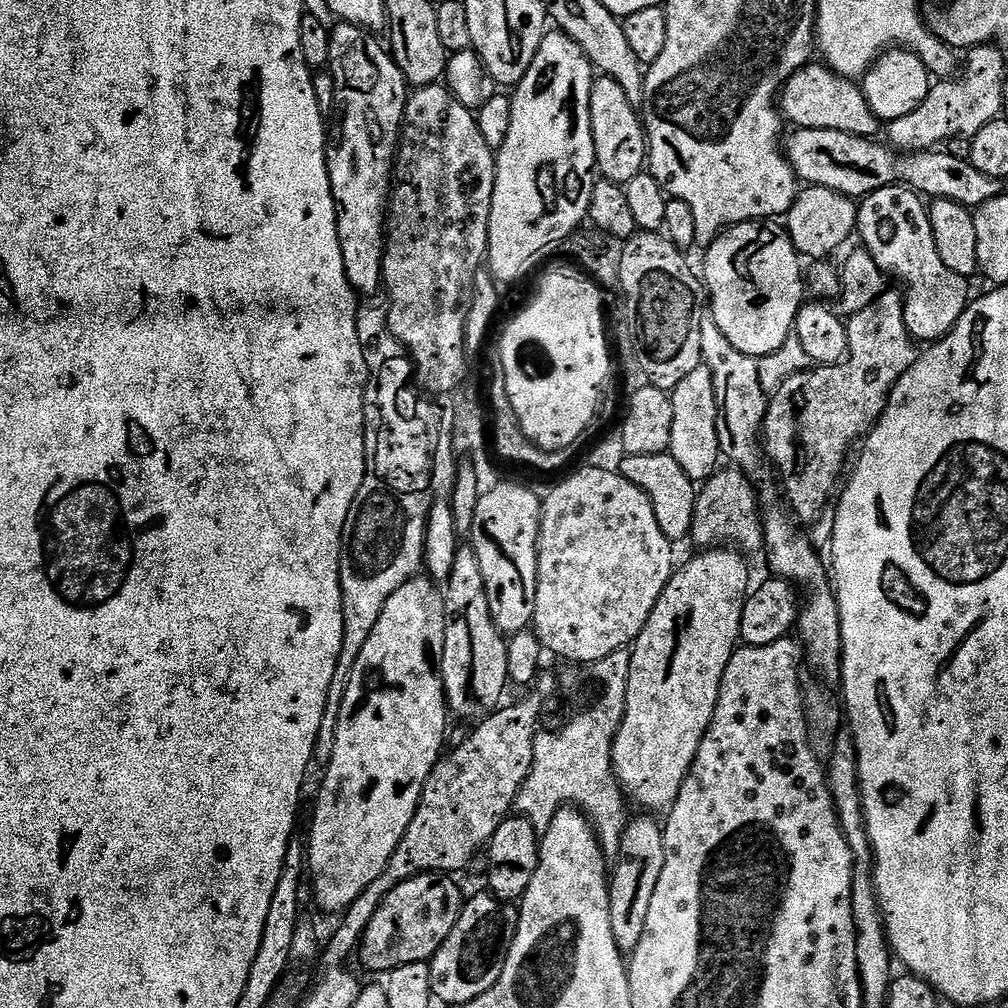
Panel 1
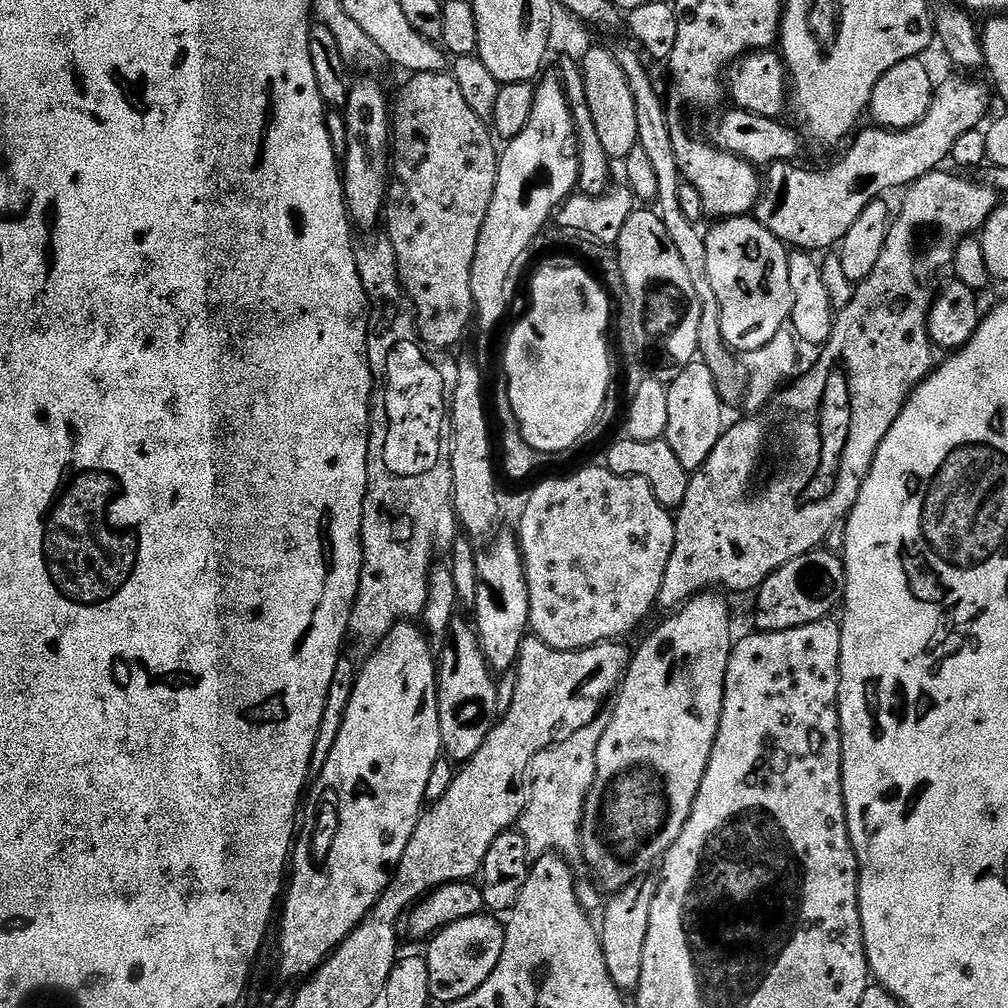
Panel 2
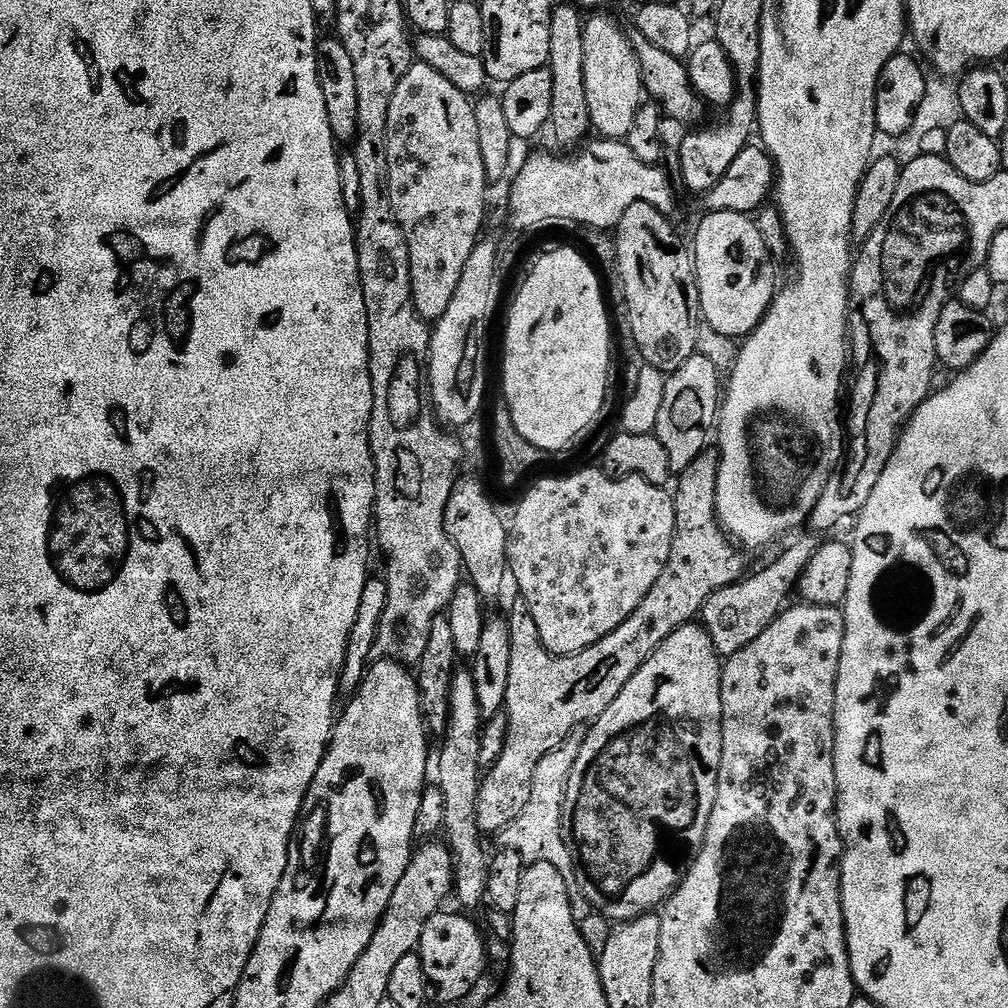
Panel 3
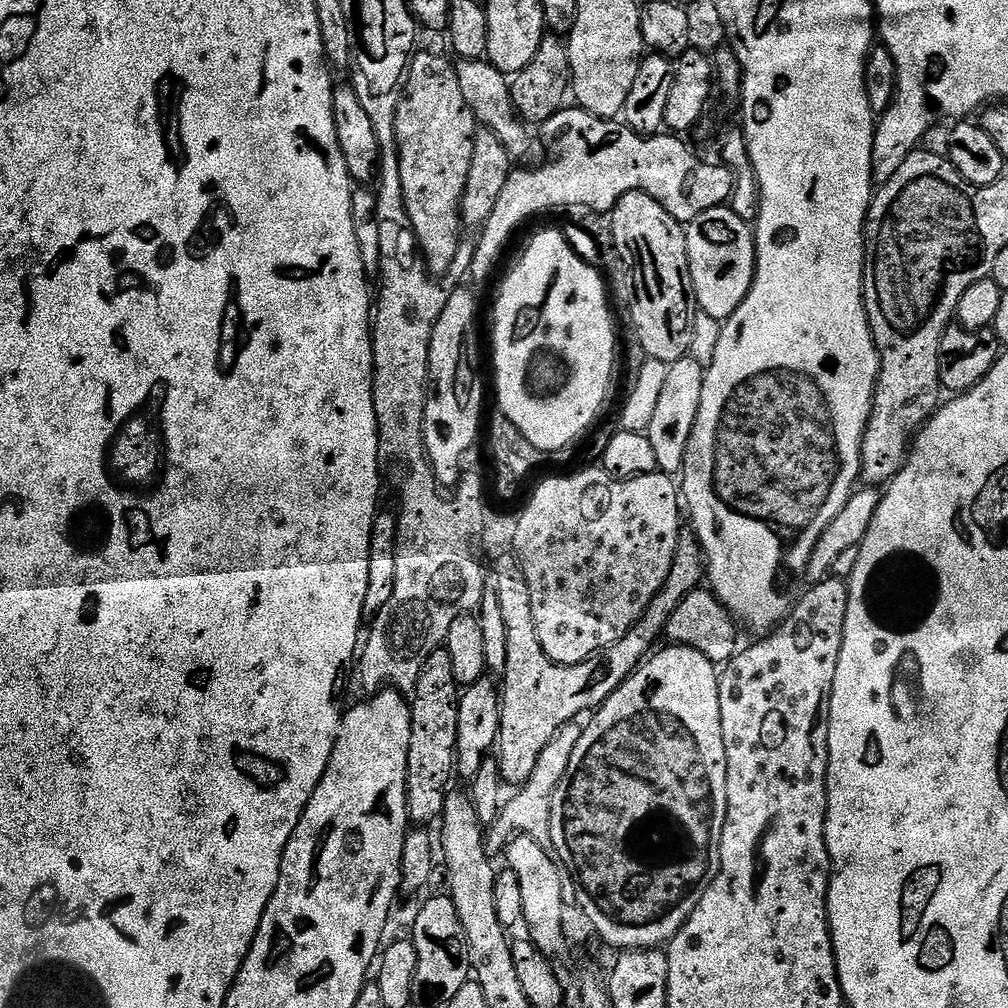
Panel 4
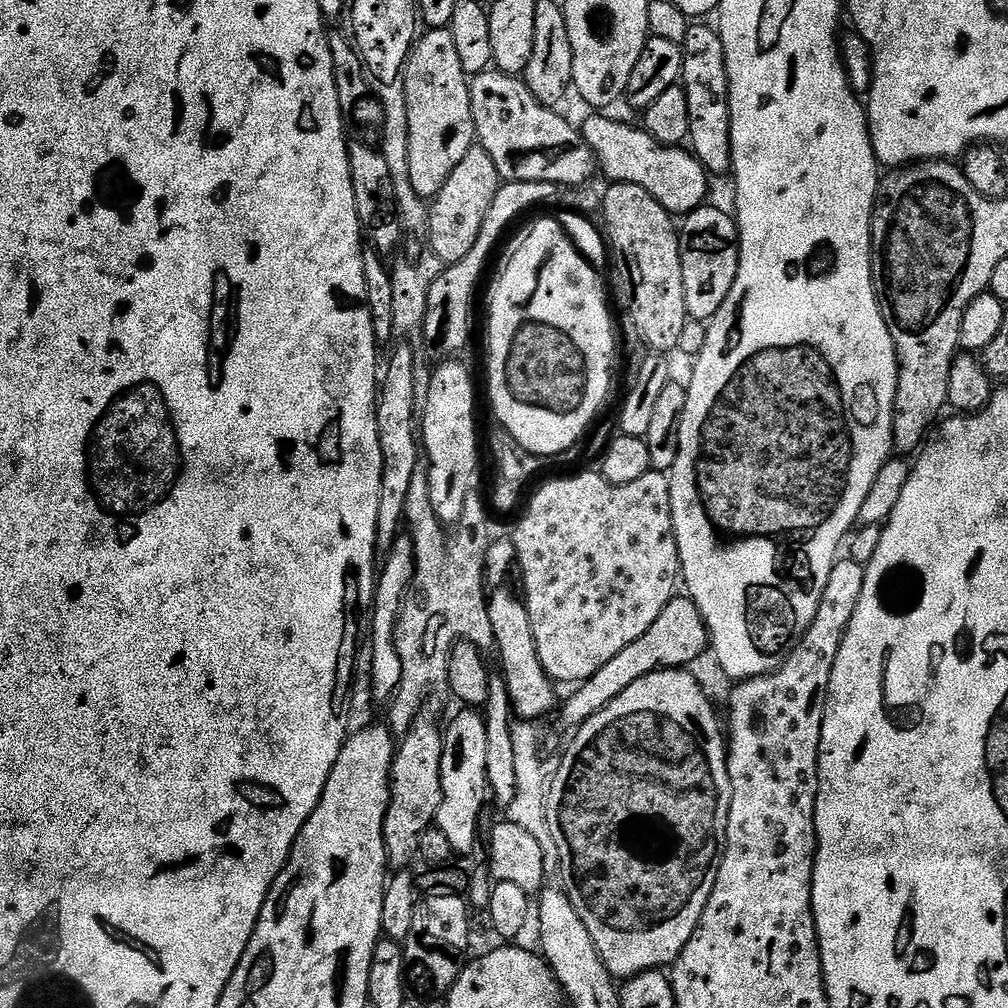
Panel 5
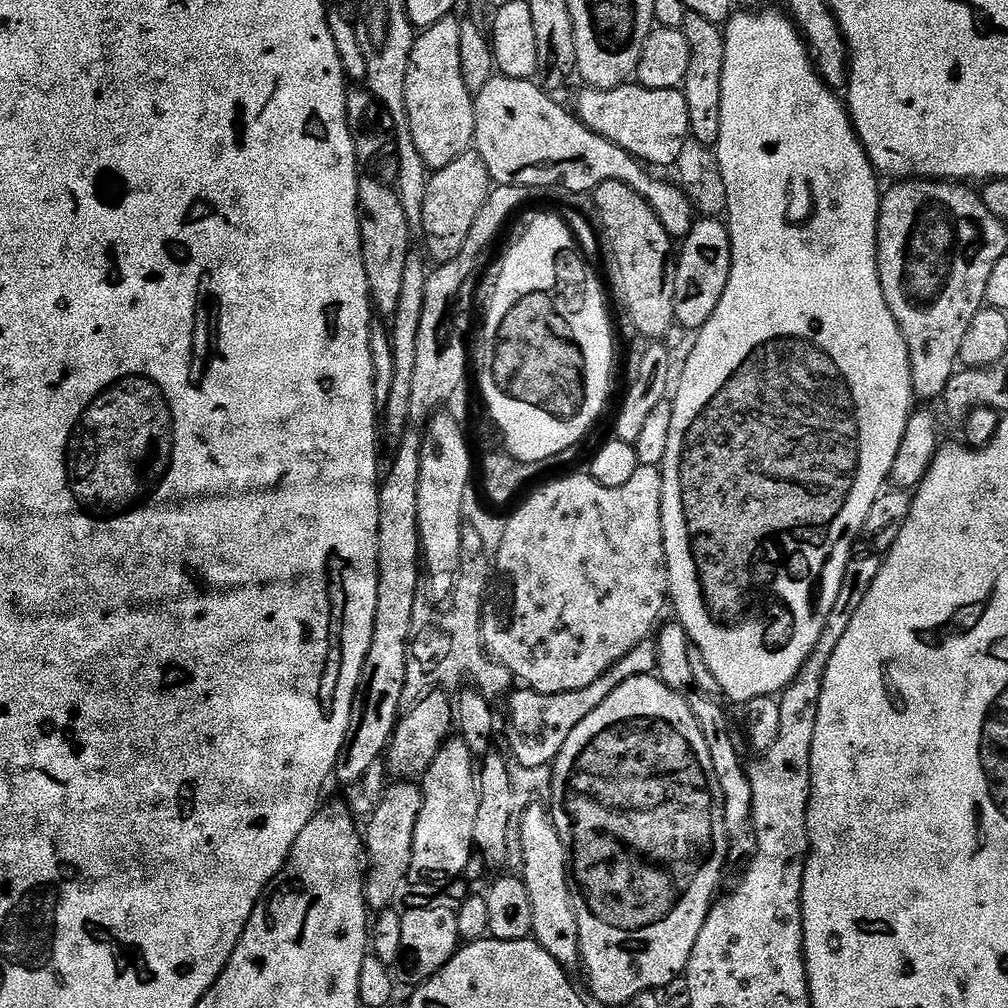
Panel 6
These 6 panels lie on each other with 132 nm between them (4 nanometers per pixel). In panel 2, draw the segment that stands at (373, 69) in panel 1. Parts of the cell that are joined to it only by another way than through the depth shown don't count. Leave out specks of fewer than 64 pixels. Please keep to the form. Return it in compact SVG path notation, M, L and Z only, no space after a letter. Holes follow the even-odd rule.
M360 78L349 87L348 101L342 111L346 122L342 179L348 219L357 229L372 228L381 223L390 183L390 96L376 78Z

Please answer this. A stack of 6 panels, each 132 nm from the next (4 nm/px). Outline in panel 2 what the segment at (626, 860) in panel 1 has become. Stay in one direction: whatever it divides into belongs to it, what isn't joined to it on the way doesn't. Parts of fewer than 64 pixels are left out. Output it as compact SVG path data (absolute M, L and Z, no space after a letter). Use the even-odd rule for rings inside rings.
M641 878L630 882L622 891L615 893L605 903L602 919L604 925L599 925L600 945L602 954L606 958L606 970L610 970L610 978L614 986L619 988L621 993L635 993L638 982L642 978L642 950L646 947L646 930L650 930L650 906L654 906L654 894L656 893L657 881L652 878Z

